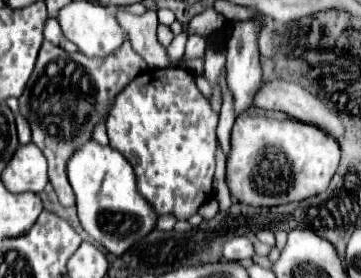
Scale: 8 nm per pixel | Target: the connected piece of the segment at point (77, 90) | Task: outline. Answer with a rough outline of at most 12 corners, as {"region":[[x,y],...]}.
{"region":[[129,40],[105,64],[43,42],[19,112],[75,206],[65,164],[105,102],[147,70]]}

